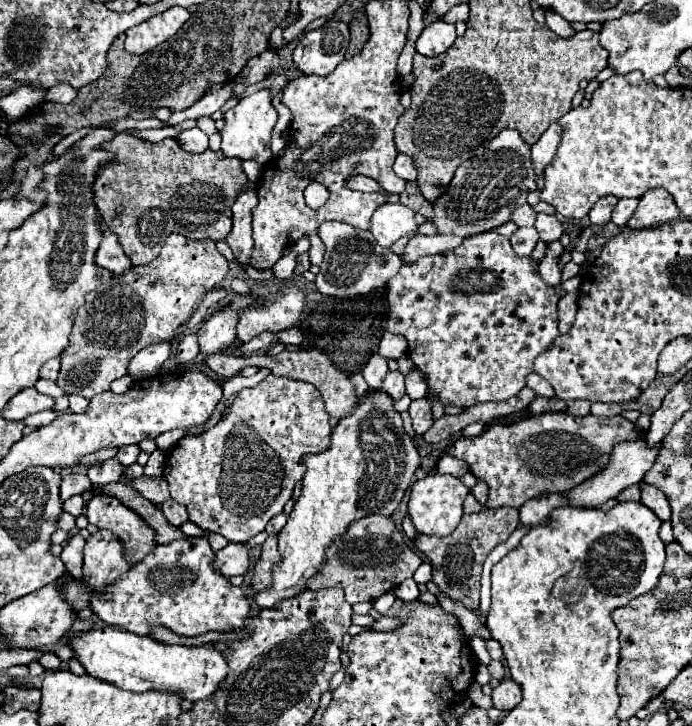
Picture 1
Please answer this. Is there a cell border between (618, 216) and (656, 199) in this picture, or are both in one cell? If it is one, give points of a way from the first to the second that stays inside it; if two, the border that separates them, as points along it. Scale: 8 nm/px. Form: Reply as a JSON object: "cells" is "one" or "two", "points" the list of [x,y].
{"cells":"two","points":[[626,228],[628,220],[630,220],[632,214],[634,214],[636,208],[638,207],[639,199]]}

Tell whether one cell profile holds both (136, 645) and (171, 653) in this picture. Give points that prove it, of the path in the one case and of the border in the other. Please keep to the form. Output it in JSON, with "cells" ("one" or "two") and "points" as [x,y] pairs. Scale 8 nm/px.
{"cells":"one","points":[[140,654]]}

